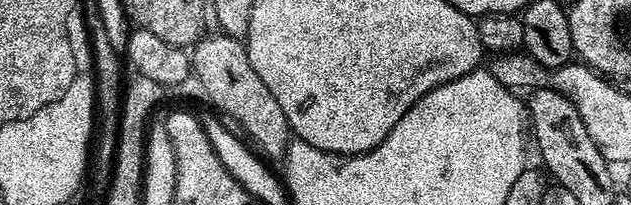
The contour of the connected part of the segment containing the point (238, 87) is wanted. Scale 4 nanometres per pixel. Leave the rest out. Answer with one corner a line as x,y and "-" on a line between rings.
222,32
204,37
193,47
191,69
194,81
199,81
208,100
216,106
214,109
220,115
228,114
255,141
254,149
264,159
282,159
287,153
287,145
293,140
291,126
285,120
285,112
281,112
281,104
277,104
277,96
273,96
273,92
265,88
261,76
253,72
247,47
240,39
231,38

